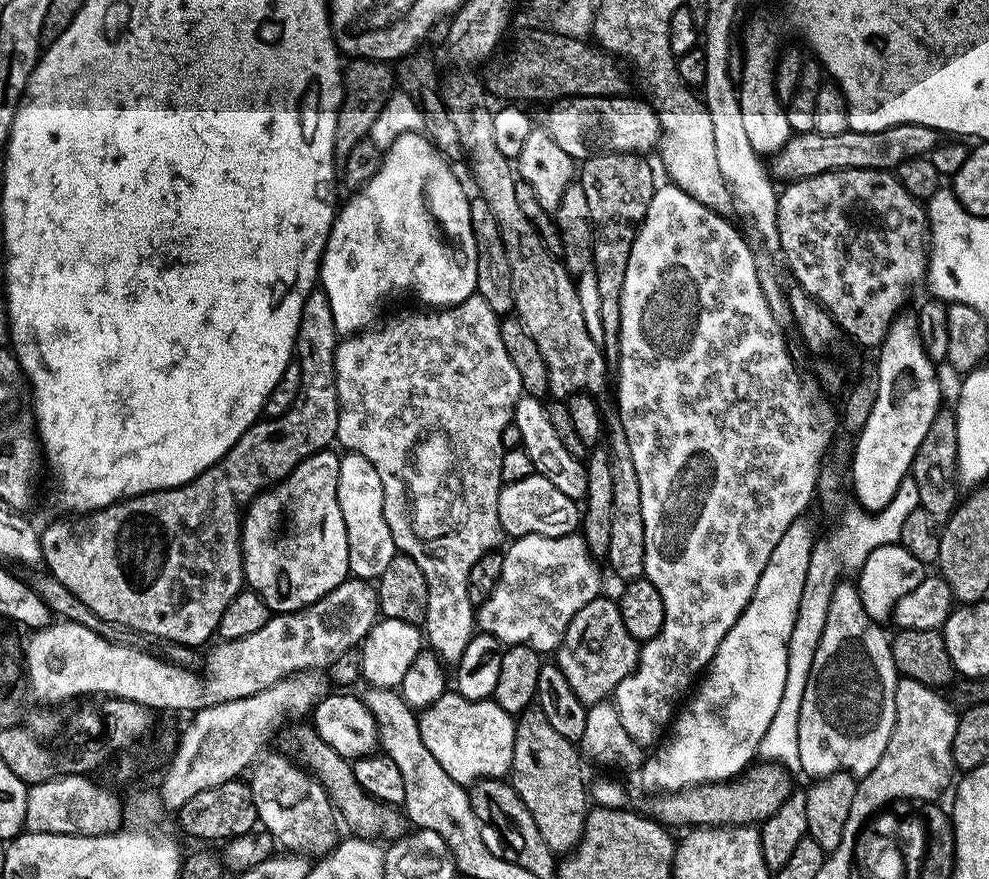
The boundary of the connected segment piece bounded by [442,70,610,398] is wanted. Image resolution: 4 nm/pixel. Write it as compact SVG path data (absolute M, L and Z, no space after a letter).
M460 70L457 76L452 76L448 80L448 85L443 85L442 99L444 102L444 108L448 111L448 117L450 122L454 122L454 130L458 132L458 142L462 149L463 155L468 156L468 168L472 171L472 180L476 183L475 191L486 202L486 206L490 206L490 214L494 214L494 222L498 222L498 234L502 234L502 246L506 246L506 258L510 262L510 282L512 283L512 306L514 309L515 319L520 321L520 324L526 330L526 334L530 334L530 338L534 338L535 345L538 346L539 353L542 354L542 362L546 362L546 370L548 371L548 392L556 398L567 398L574 396L578 392L586 392L593 398L600 398L600 395L604 392L604 387L609 387L610 384L610 366L604 358L601 345L594 338L590 338L590 330L586 330L586 321L582 314L582 302L578 302L578 290L576 289L576 280L573 273L569 272L564 267L563 259L558 258L557 253L551 252L547 246L542 242L542 238L534 230L534 226L530 222L530 218L526 218L526 214L522 214L522 210L518 206L517 200L514 198L514 186L516 185L518 176L514 171L514 164L509 157L504 156L498 146L494 143L494 122L492 121L493 109L488 108L488 96L489 93L485 90L485 87L479 84L474 77L471 76L471 71Z

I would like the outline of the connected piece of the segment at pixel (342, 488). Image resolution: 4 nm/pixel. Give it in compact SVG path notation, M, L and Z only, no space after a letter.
M345 451L340 456L338 510L342 510L342 522L346 522L349 573L365 582L379 581L382 570L390 566L390 558L398 553L394 534L390 534L390 526L386 526L382 478L378 478L378 470L374 470L374 466L370 466L370 462L357 452Z

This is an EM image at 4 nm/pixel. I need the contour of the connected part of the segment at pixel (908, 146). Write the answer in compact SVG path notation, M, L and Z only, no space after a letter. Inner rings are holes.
M895 124L877 132L847 131L823 136L821 132L797 132L788 137L770 160L770 172L777 181L791 182L817 176L823 172L861 168L862 170L895 170L902 162L927 156L941 143L941 133L921 124ZM780 179L780 180L779 180Z

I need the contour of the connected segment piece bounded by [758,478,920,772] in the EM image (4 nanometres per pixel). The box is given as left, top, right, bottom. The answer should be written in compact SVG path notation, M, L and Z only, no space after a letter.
M909 478L898 486L898 494L890 498L890 506L877 512L865 512L859 506L851 506L844 512L840 525L833 530L832 536L825 540L817 539L810 554L810 570L806 570L806 586L802 586L802 602L798 602L798 614L794 618L794 630L790 630L790 646L786 658L786 690L782 690L782 702L778 702L778 711L770 721L758 753L764 762L775 762L796 772L800 769L798 758L798 714L802 710L802 694L814 666L814 654L818 642L822 642L822 630L826 630L826 610L830 594L837 584L860 571L870 552L880 546L897 543L900 539L902 522L910 515L910 510L920 507L918 486Z

